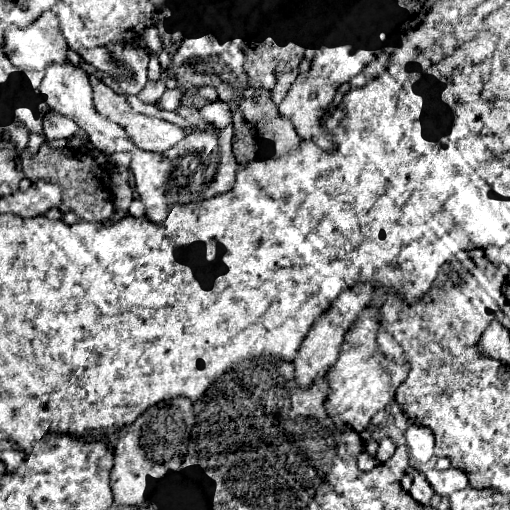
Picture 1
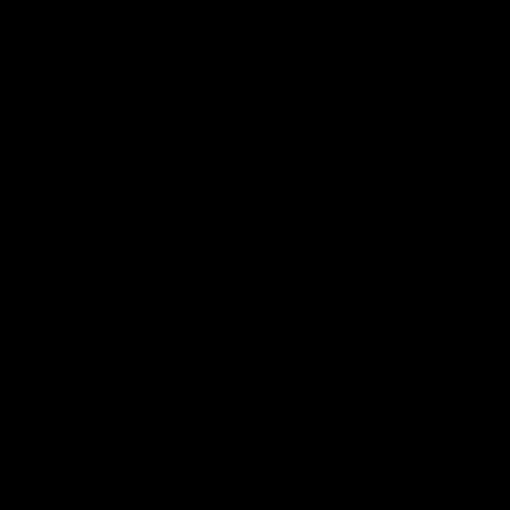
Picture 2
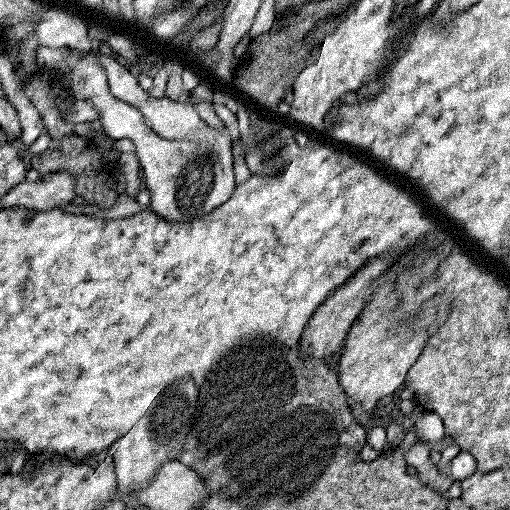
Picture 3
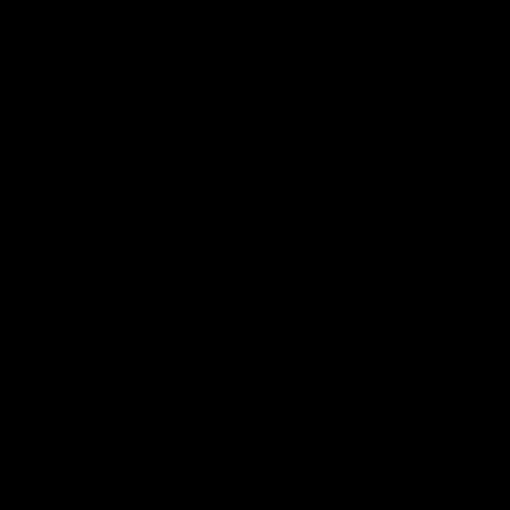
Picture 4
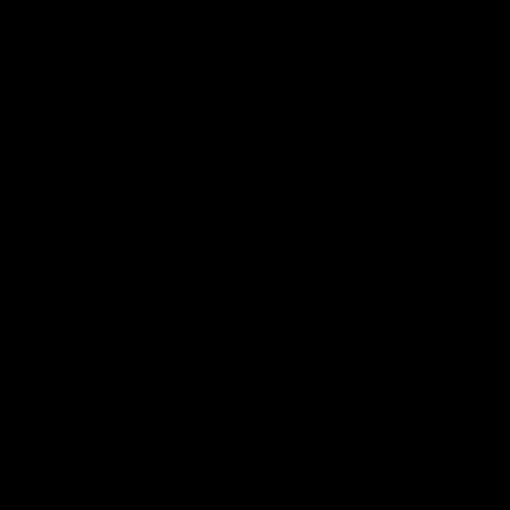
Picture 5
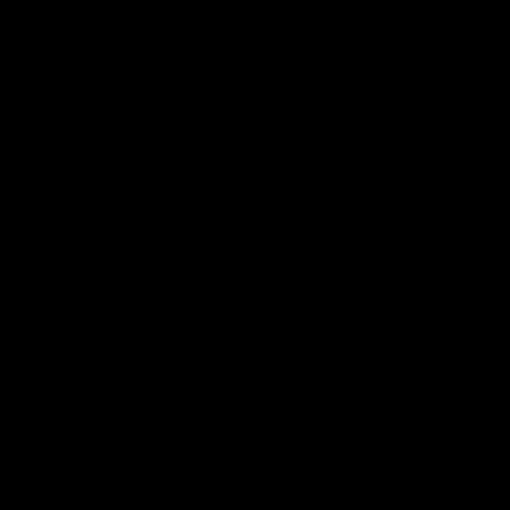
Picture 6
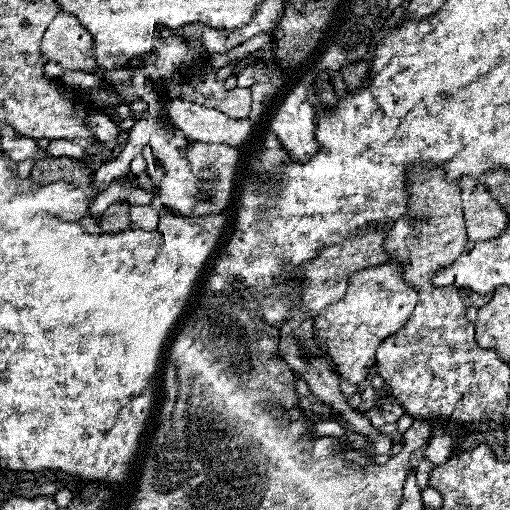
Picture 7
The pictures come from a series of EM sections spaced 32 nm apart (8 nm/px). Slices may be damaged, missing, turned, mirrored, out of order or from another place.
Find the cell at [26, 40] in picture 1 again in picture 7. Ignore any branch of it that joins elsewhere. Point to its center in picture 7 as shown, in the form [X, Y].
[67, 42]

